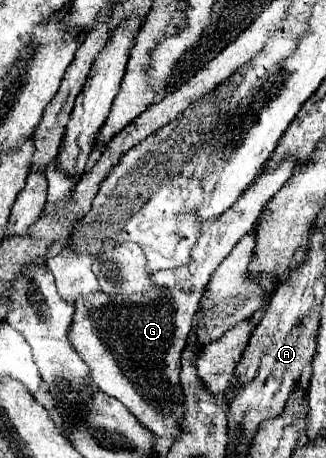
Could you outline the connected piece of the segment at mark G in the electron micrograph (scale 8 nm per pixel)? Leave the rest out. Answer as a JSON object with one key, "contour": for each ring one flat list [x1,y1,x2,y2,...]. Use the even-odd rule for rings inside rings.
{"contour":[[292,158,282,162,276,170,260,176,222,216,202,224,202,236,192,250,192,260,182,268,152,274,156,286,148,294,108,296,96,292,76,302,70,338,90,366,94,384,104,394,120,400,156,436,176,440,182,434,184,394,180,384,180,356,212,272,232,252,234,244,252,230,268,198,284,186,294,170,296,164]]}

